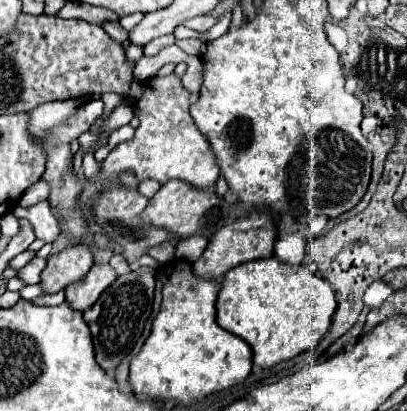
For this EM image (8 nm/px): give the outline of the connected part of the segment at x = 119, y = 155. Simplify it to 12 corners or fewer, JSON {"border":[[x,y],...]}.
{"border":[[154,76],[134,102],[136,136],[104,178],[172,178],[208,190],[216,154],[196,128],[198,94]]}

